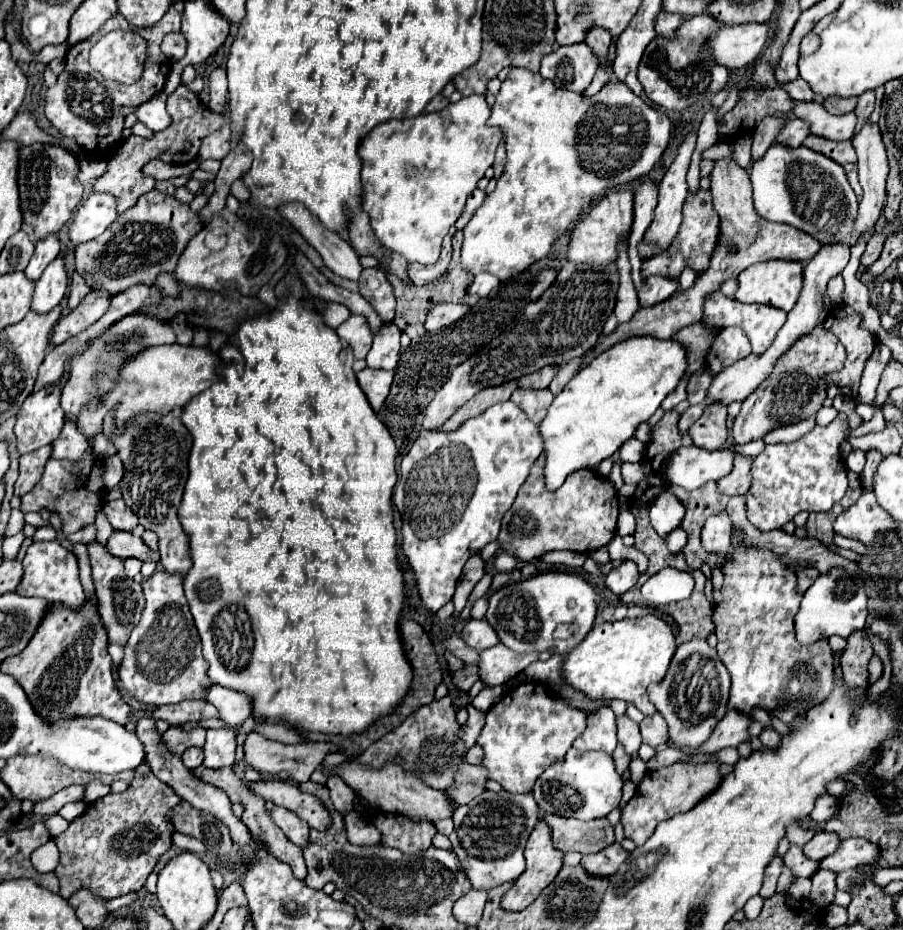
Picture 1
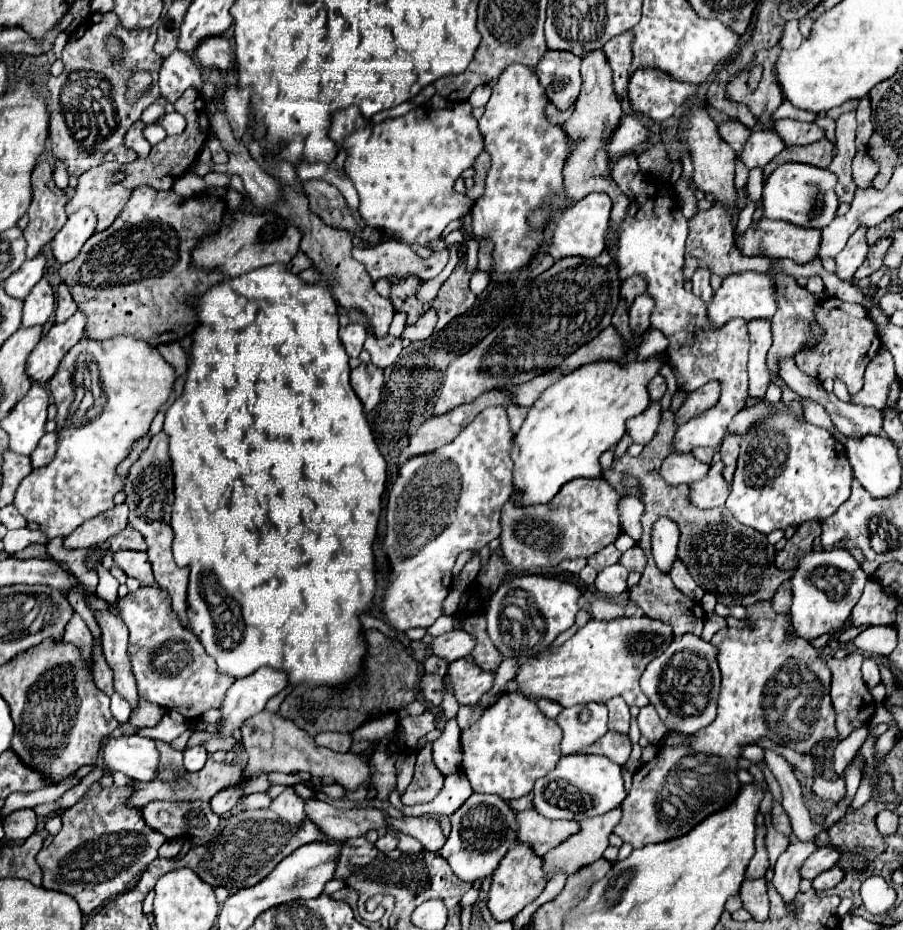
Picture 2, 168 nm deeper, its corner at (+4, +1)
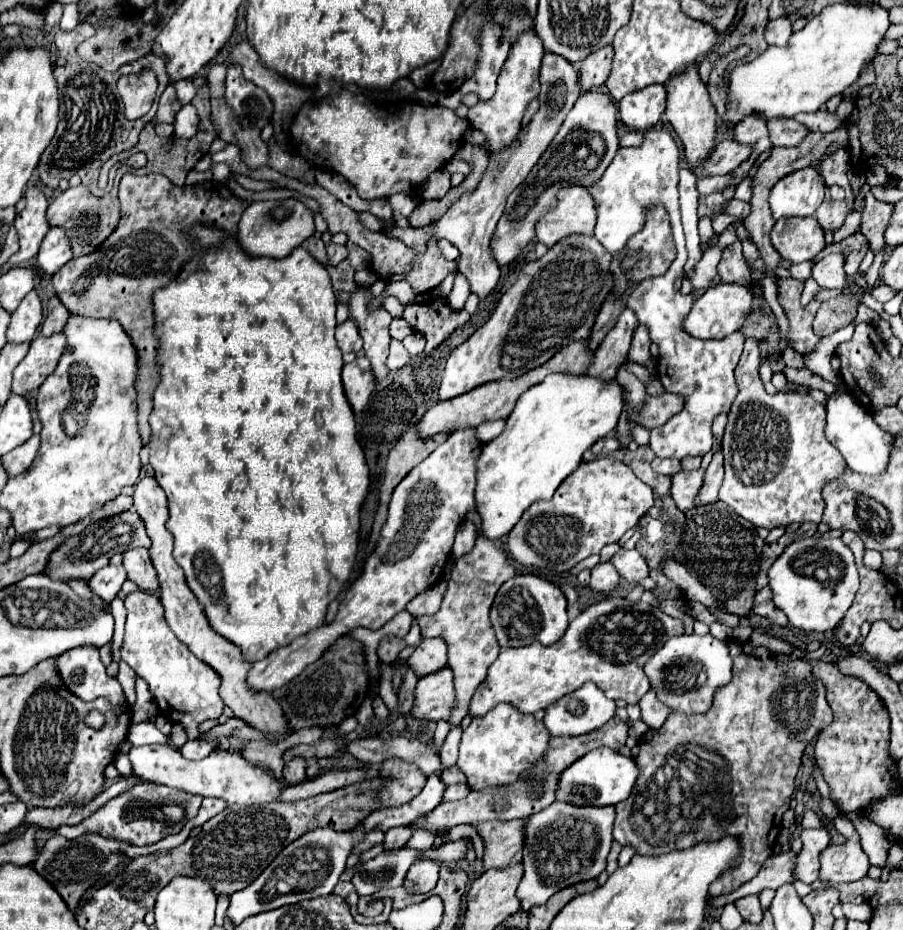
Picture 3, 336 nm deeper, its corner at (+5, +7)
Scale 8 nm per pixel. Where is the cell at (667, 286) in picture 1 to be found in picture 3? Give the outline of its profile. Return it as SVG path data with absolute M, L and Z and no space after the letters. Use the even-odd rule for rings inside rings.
M625 309L619 315L615 327L607 333L607 337L601 341L601 345L593 353L593 363L587 367L585 375L597 377L603 381L613 381L617 377L619 367L627 361L629 343L637 325L639 325L637 315Z

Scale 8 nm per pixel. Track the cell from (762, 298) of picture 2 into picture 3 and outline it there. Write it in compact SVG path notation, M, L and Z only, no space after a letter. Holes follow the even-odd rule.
M719 283L715 287L709 287L707 293L693 303L693 309L689 311L681 327L683 331L687 331L697 339L723 339L733 331L737 331L737 327L745 323L749 313L751 313L751 291L743 285Z

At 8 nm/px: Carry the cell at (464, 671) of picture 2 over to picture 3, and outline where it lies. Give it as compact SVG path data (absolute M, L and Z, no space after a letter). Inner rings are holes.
M449 667L421 677L415 687L415 703L411 709L411 717L423 721L441 721L449 719L451 705L455 703L453 691L453 675Z

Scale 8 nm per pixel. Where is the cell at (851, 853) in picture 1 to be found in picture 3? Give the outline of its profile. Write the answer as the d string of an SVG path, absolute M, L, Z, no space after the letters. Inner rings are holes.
M793 851L769 857L761 871L747 883L743 883L741 887L737 887L735 891L727 893L727 895L719 895L719 897L711 897L707 901L709 907L717 909L717 907L725 907L727 903L735 903L737 899L745 897L745 895L755 895L761 893L763 889L777 889L783 883L795 883L793 879L793 863L795 863L797 855L793 855Z

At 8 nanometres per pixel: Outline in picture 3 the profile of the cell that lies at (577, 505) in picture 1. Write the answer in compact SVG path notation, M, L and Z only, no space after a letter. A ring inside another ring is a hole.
M613 457L583 461L561 483L551 501L535 501L523 513L523 519L507 535L507 547L511 557L525 567L563 573L585 557L599 553L605 545L619 541L651 507L651 487L639 481L625 463Z

